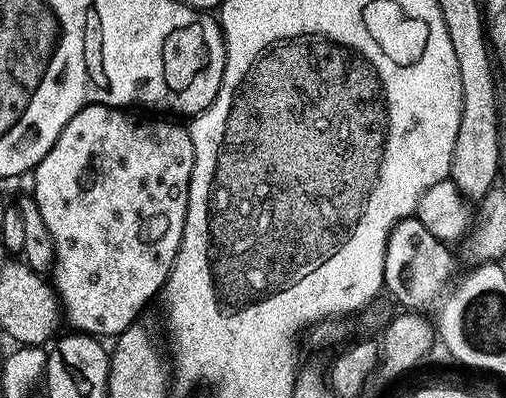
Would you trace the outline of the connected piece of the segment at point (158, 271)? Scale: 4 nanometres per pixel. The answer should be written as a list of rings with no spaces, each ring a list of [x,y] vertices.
[[[93,103],[84,107],[59,133],[55,145],[39,161],[39,165],[32,172],[33,191],[31,197],[39,205],[39,213],[43,213],[43,225],[53,238],[55,245],[54,264],[51,268],[51,284],[57,293],[58,300],[63,308],[63,315],[66,320],[74,323],[78,332],[95,335],[98,337],[116,337],[121,335],[133,323],[138,322],[137,310],[144,303],[149,303],[153,298],[162,294],[167,277],[173,268],[175,257],[179,253],[179,245],[183,237],[183,225],[187,217],[187,201],[189,200],[189,182],[193,172],[195,161],[195,149],[189,136],[188,126],[180,127],[177,123],[168,123],[165,119],[144,119],[141,115],[132,115],[134,112],[119,107],[108,107],[102,103]]]

